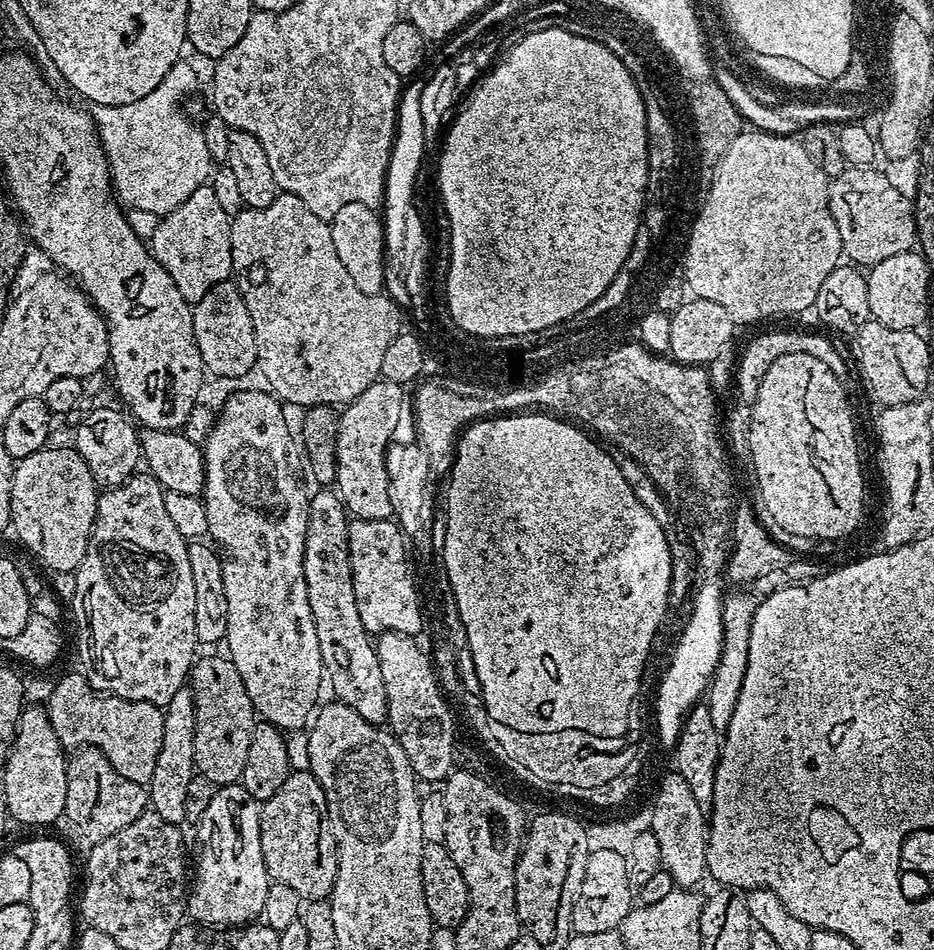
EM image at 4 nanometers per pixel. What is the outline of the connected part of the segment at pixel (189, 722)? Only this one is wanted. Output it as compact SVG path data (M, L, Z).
M185 686L170 698L163 709L164 734L162 750L158 756L158 766L147 784L151 811L157 812L166 822L183 825L184 819L190 816L190 782L196 775L196 759L194 758L194 730L196 729L196 695L191 687Z

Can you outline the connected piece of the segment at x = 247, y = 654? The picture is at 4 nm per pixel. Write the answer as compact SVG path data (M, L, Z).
M263 391L234 393L215 417L212 432L202 444L206 462L206 486L202 499L206 506L209 535L218 545L224 562L224 581L230 601L227 655L234 666L238 666L242 682L246 682L246 694L250 694L257 717L281 730L300 730L309 723L317 707L320 683L326 680L318 630L314 626L303 574L313 493L308 490L305 453L297 437L296 440L292 437L292 428L284 417L285 405L271 391Z

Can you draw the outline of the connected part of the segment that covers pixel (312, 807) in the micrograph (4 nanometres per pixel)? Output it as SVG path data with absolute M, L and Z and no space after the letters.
M289 771L286 782L278 786L278 794L263 801L260 830L262 858L269 877L275 883L290 886L304 902L331 897L340 861L334 816L328 795L311 771Z

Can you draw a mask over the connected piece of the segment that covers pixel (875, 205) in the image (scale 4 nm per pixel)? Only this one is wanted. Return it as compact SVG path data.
M849 165L833 177L828 188L828 205L842 238L843 257L857 267L872 267L895 254L911 251L917 243L913 201L902 195L885 171L877 167Z

